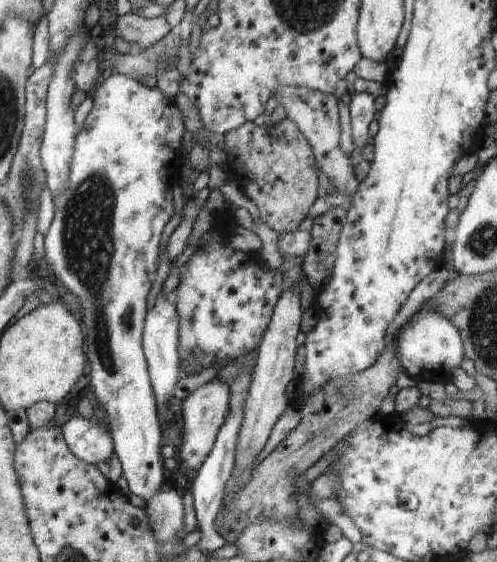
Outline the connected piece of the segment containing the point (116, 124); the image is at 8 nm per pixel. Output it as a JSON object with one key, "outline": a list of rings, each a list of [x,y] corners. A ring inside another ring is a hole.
{"outline":[[[112,73],[104,80],[100,86],[90,94],[92,97],[92,110],[86,116],[84,124],[77,129],[76,142],[74,144],[74,154],[70,160],[70,170],[68,170],[68,180],[66,186],[60,194],[52,196],[55,203],[54,217],[46,235],[44,235],[44,259],[48,262],[49,270],[53,275],[53,283],[59,288],[60,292],[74,294],[81,300],[82,311],[84,312],[84,328],[86,329],[86,348],[88,348],[89,371],[91,374],[90,386],[92,395],[98,399],[100,405],[108,413],[110,433],[114,446],[113,452],[120,460],[122,472],[126,482],[128,482],[130,495],[135,497],[140,503],[150,500],[156,492],[163,488],[164,468],[162,458],[162,431],[159,424],[155,396],[148,372],[147,360],[142,346],[142,330],[144,328],[144,318],[148,310],[146,298],[152,287],[152,282],[156,278],[158,269],[158,248],[162,240],[162,232],[170,218],[174,216],[174,190],[180,186],[184,167],[184,152],[182,146],[182,136],[186,132],[184,118],[176,106],[175,99],[168,98],[158,87],[144,86],[140,80],[128,78],[123,74]]]}

